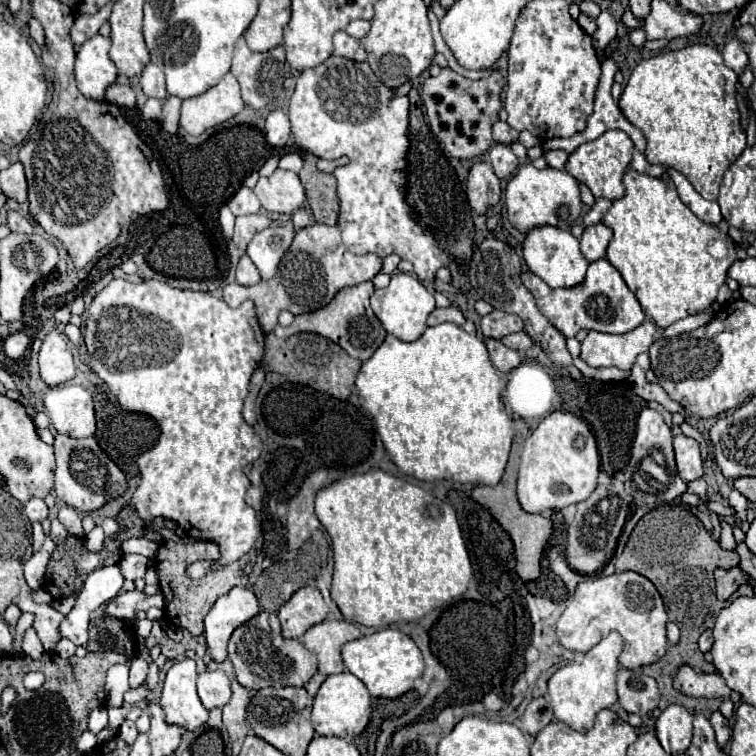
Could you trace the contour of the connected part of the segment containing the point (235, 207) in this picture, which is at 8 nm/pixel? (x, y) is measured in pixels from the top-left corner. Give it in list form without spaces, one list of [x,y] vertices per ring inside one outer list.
[[[242,187],[242,189],[232,197],[232,201],[228,203],[228,207],[230,207],[230,211],[232,211],[236,217],[242,217],[242,215],[258,213],[258,211],[260,211],[260,201],[258,201],[258,197],[254,195],[252,189]]]

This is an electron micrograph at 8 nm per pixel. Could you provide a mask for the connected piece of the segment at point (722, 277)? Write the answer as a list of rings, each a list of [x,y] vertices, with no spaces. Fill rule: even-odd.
[[[628,169],[624,175],[624,187],[626,187],[626,195],[622,199],[616,199],[602,217],[602,223],[606,227],[610,227],[614,233],[608,243],[606,259],[620,271],[628,289],[638,297],[644,313],[650,315],[658,327],[668,327],[668,325],[676,323],[678,319],[684,319],[702,309],[708,309],[714,303],[720,285],[724,285],[730,265],[736,261],[736,249],[730,243],[728,235],[724,231],[720,231],[720,227],[700,221],[680,201],[678,191],[670,179],[650,177],[650,175],[638,173],[634,169]],[[712,239],[726,241],[726,245],[728,245],[726,259],[718,261],[708,255],[706,245]]]

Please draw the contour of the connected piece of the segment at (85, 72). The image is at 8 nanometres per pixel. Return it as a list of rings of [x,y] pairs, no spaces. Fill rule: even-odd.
[[[94,35],[76,53],[76,83],[84,97],[104,101],[104,91],[116,81],[116,65],[108,57],[110,39]]]

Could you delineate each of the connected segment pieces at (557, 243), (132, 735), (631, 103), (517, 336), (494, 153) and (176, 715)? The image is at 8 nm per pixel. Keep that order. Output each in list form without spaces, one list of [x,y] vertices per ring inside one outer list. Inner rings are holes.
[[[542,225],[526,235],[522,247],[524,247],[524,261],[530,267],[530,271],[536,273],[540,279],[544,279],[550,287],[554,289],[574,287],[574,285],[582,285],[582,281],[586,279],[586,269],[590,263],[584,259],[580,251],[580,243],[572,233],[562,231],[558,227]]]
[[[124,721],[124,723],[120,725],[120,737],[122,737],[122,739],[128,743],[128,745],[132,745],[132,743],[136,741],[138,731],[136,731],[134,721]]]
[[[688,45],[680,51],[660,53],[638,63],[618,103],[624,117],[646,137],[646,159],[680,171],[708,201],[718,199],[722,175],[746,149],[746,131],[742,129],[736,103],[736,83],[738,75],[724,65],[724,59],[716,49],[708,45]]]
[[[510,333],[510,335],[506,335],[504,339],[502,339],[502,343],[506,345],[506,347],[510,347],[510,349],[516,349],[516,351],[520,351],[520,353],[524,353],[528,347],[532,347],[534,343],[532,343],[532,339],[528,337],[528,333]]]
[[[494,145],[490,149],[486,161],[492,165],[492,169],[494,169],[498,179],[506,179],[518,169],[518,159],[512,153],[510,145]]]
[[[192,659],[176,661],[164,679],[160,707],[166,713],[170,725],[180,725],[188,731],[196,731],[208,721],[208,711],[200,703],[196,693],[196,663]]]

